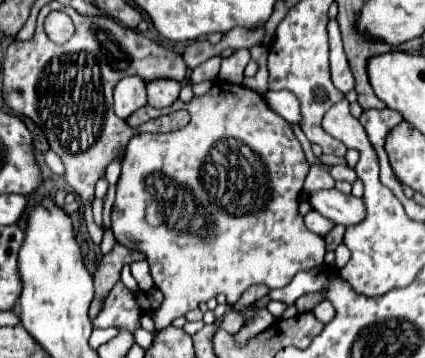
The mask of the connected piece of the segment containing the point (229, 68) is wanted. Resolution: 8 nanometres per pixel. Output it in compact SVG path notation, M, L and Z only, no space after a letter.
M234 51L230 57L222 59L220 79L228 83L242 83L244 79L244 67L250 61L250 51Z

